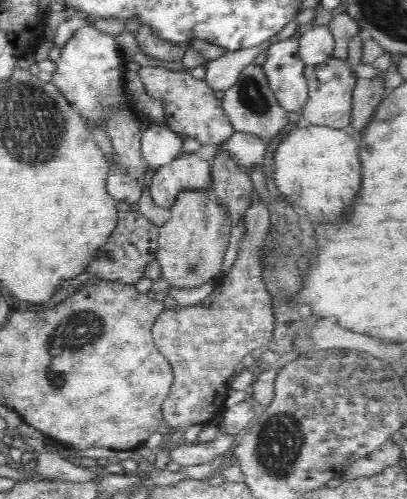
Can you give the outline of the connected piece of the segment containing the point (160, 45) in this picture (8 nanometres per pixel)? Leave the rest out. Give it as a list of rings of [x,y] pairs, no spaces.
[[[144,25],[135,32],[135,38],[144,55],[164,61],[180,61],[188,48],[184,44],[168,43],[156,35],[156,32],[152,32],[152,28]]]

